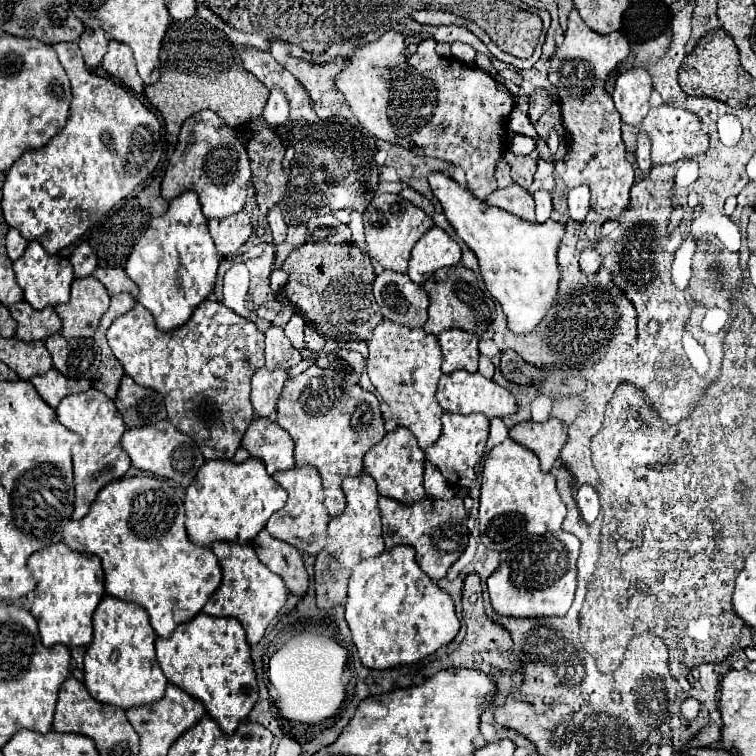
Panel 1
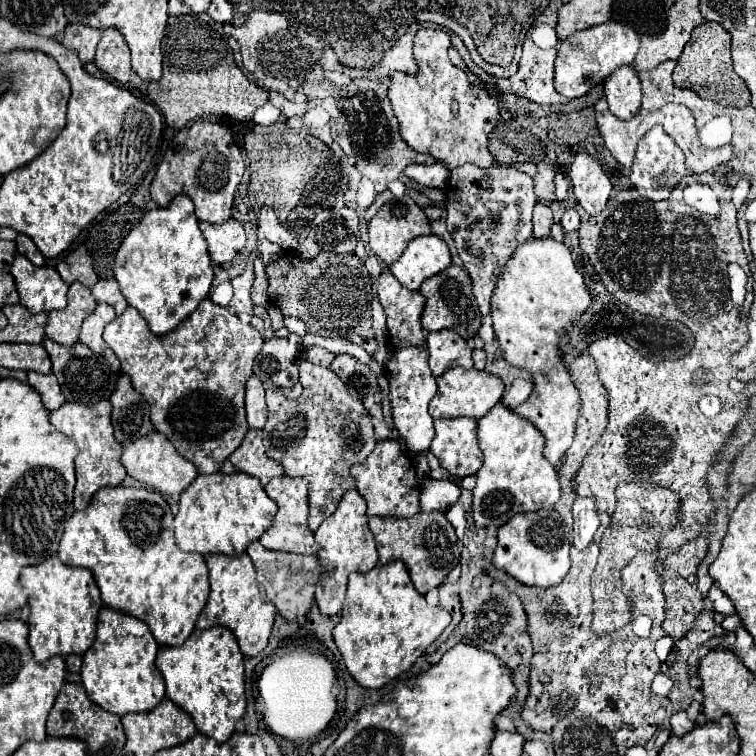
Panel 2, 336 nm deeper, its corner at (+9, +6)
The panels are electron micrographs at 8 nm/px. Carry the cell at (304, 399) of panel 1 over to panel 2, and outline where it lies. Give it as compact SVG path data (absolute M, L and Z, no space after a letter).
M312 362L300 364L300 384L304 388L302 396L296 400L288 400L280 388L266 390L266 402L268 402L268 422L264 426L264 446L266 454L272 456L276 462L284 466L284 474L292 478L306 478L308 480L308 498L310 498L310 514L308 514L308 526L314 532L338 506L340 498L356 486L356 482L350 476L352 464L364 462L368 454L376 446L374 438L374 426L372 418L362 406L362 402L348 394L344 382L336 376L332 368L314 366Z

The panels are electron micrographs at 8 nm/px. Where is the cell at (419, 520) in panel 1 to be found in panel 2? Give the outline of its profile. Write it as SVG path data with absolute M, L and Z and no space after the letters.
M418 512L410 518L372 516L368 518L368 526L380 554L378 562L388 564L390 560L402 560L410 572L414 588L420 594L426 594L430 588L440 586L446 580L448 572L460 562L460 552L456 546L458 538L454 534L454 528L446 520L444 512Z

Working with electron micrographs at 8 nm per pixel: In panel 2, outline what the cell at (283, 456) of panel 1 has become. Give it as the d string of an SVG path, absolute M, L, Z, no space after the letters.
M248 430L242 446L228 460L232 462L232 466L238 472L258 478L262 486L266 486L270 482L270 478L284 474L282 466L266 456L260 430Z

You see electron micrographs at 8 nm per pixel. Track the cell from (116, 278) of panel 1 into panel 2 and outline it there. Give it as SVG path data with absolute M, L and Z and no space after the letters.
M104 278L104 280L98 280L96 286L92 288L92 294L96 298L96 302L104 302L104 304L110 304L116 314L122 314L126 310L126 300L124 296L120 294L120 288L118 288L118 282L114 278Z

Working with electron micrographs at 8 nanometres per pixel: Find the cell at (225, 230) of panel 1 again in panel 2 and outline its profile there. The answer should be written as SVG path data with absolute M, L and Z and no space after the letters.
M230 218L224 224L200 222L200 230L208 242L208 252L214 264L230 262L244 248L244 228L234 218Z

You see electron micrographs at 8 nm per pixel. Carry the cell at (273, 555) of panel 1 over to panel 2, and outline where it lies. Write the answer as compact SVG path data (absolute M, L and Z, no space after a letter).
M252 542L246 552L254 562L258 582L264 586L266 598L276 606L278 614L286 620L296 620L298 616L306 616L314 602L314 588L320 578L318 558L290 554L290 552L272 552L272 550L262 548L260 542Z

